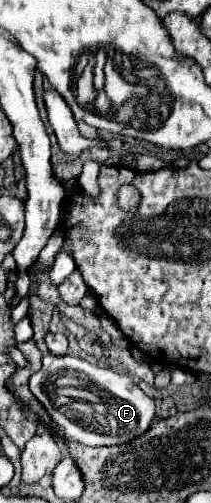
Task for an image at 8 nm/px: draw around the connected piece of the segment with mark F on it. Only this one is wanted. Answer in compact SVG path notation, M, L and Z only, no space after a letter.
M52 353L44 355L42 369L30 377L28 387L30 387L32 395L44 405L44 409L48 409L48 415L52 417L52 421L56 421L58 429L68 439L78 441L82 445L100 447L100 445L128 443L130 439L140 437L140 433L146 433L150 429L152 421L156 419L154 399L148 397L128 375L120 375L108 367L96 367L96 365L82 361L78 357L70 357L70 355L56 357Z

